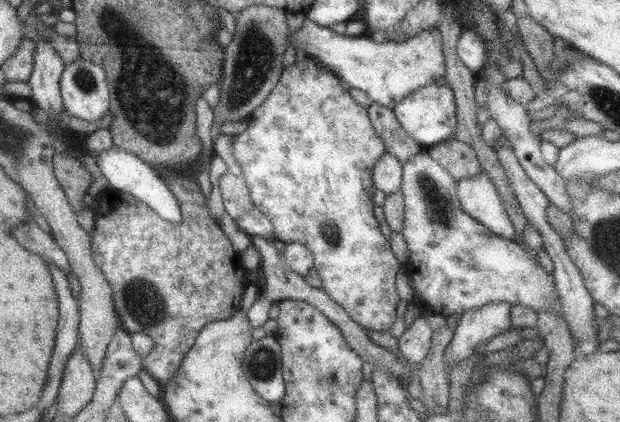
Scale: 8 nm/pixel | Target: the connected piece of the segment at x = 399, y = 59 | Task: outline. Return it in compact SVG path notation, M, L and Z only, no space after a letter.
M304 18L302 26L294 32L288 31L288 46L292 45L294 51L302 49L307 57L316 59L322 67L332 71L336 77L345 81L349 87L363 91L373 103L392 110L399 101L414 92L420 87L434 84L434 79L443 77L446 65L444 65L444 55L442 53L441 35L436 25L421 31L419 34L406 38L406 41L386 40L376 42L370 37L352 37L345 33L336 34L328 27L322 27L314 21Z

